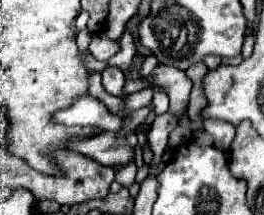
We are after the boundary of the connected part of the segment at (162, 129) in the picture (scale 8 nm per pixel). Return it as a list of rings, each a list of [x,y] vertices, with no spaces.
[[[163,113],[163,115],[157,115],[153,125],[151,125],[151,131],[147,133],[147,139],[151,143],[151,149],[153,149],[153,167],[149,169],[149,173],[157,173],[159,171],[158,165],[162,160],[163,151],[167,147],[167,137],[169,133],[173,131],[173,127],[177,125],[175,119],[171,119],[169,113]]]

